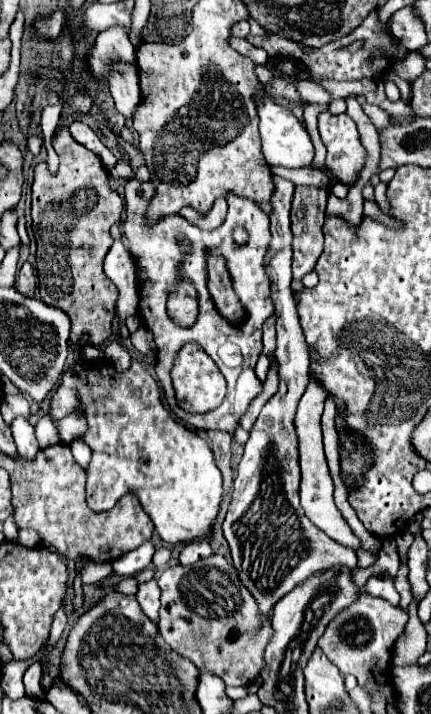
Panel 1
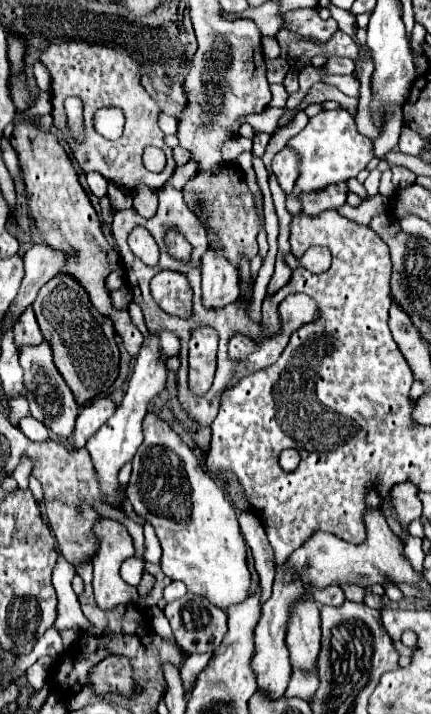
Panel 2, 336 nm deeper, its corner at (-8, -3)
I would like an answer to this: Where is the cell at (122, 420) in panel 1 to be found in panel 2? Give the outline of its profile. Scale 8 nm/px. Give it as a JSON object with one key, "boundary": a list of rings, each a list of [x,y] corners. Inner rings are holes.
{"boundary":[[[148,412],[144,418],[144,442],[132,460],[132,476],[126,486],[126,496],[136,514],[154,526],[164,550],[160,566],[168,578],[184,582],[190,592],[208,598],[222,610],[242,602],[250,594],[246,546],[236,520],[234,504],[228,500],[224,488],[208,472],[204,472],[192,448],[160,416],[152,412]]]}

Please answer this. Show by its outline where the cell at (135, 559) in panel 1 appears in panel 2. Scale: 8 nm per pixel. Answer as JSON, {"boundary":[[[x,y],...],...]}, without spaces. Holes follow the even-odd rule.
{"boundary":[[[144,524],[144,538],[146,538],[146,550],[144,550],[144,560],[146,562],[160,562],[160,540],[156,538],[156,532],[152,530],[152,524]]]}

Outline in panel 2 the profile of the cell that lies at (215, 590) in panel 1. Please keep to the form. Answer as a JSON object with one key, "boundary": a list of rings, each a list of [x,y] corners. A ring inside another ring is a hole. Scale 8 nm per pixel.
{"boundary":[[[188,592],[186,596],[182,596],[174,602],[168,602],[164,608],[164,614],[174,630],[176,642],[180,644],[180,648],[186,654],[204,654],[204,652],[212,654],[220,646],[224,634],[228,632],[226,612],[220,610],[218,606],[214,606],[212,602],[208,602],[204,596],[198,596],[192,592]]]}

